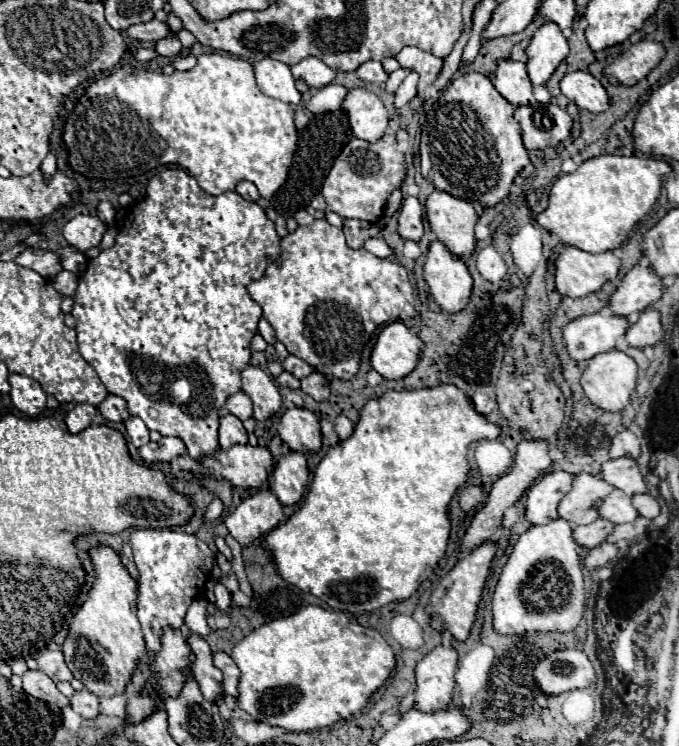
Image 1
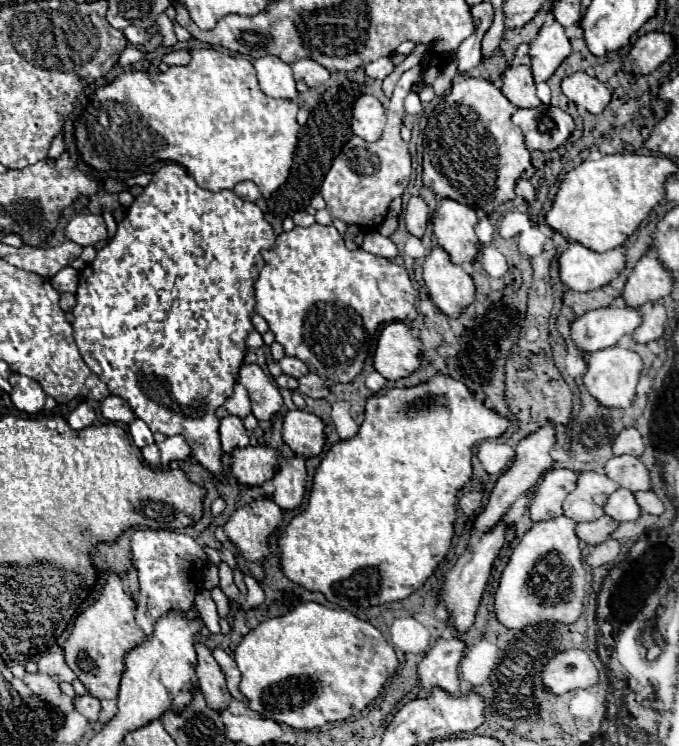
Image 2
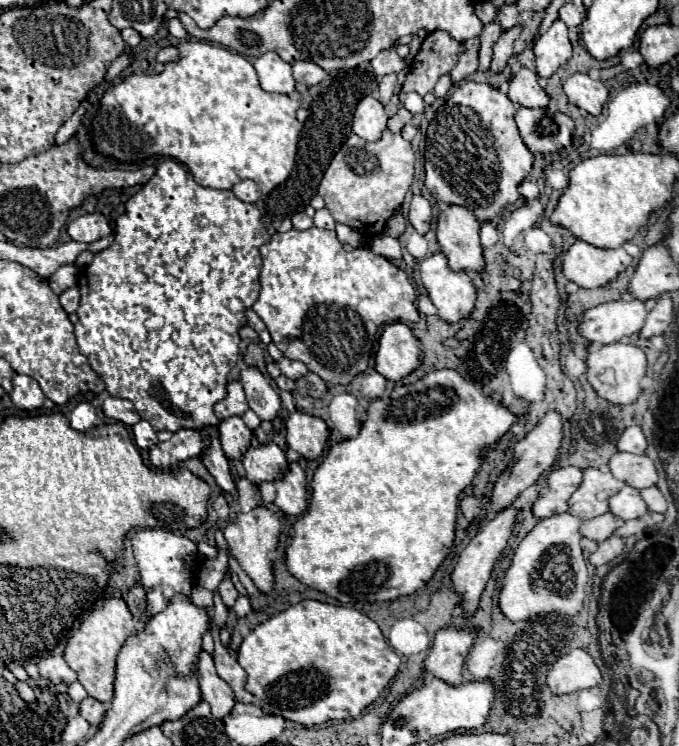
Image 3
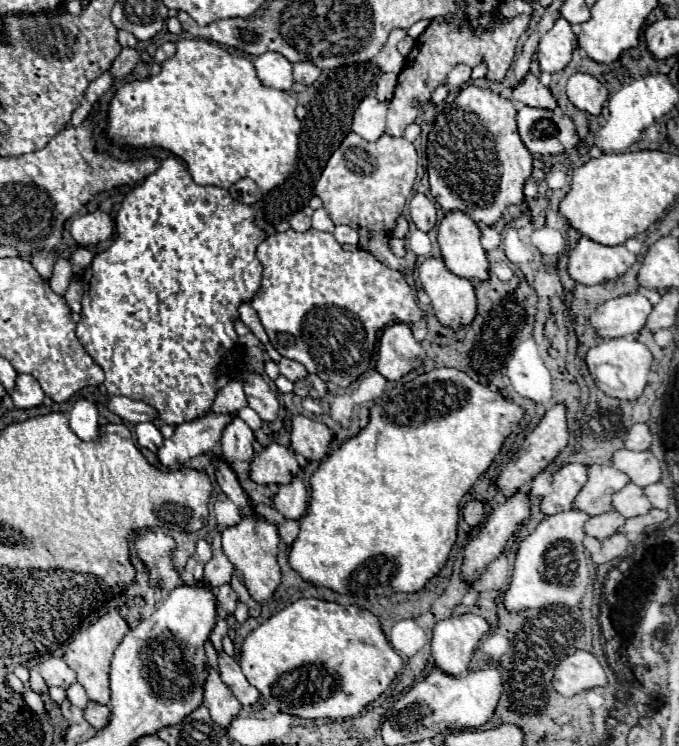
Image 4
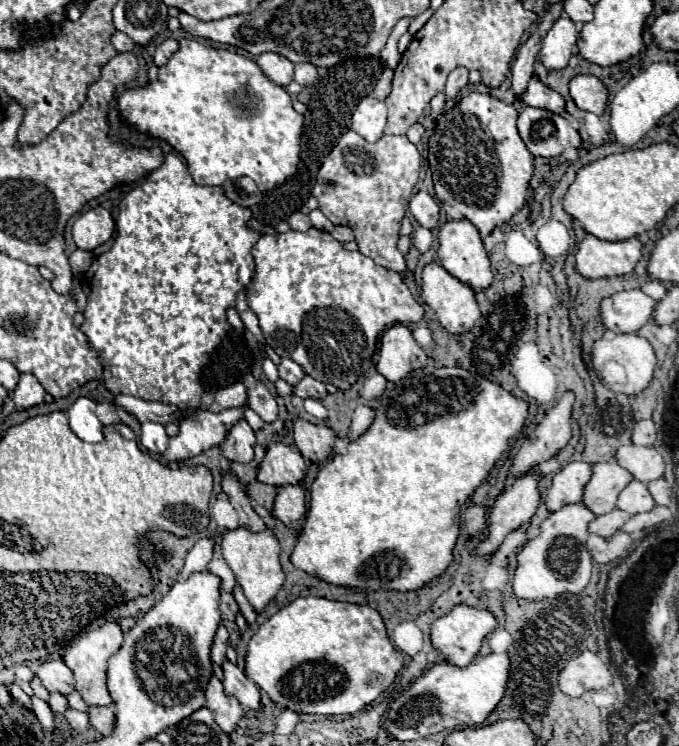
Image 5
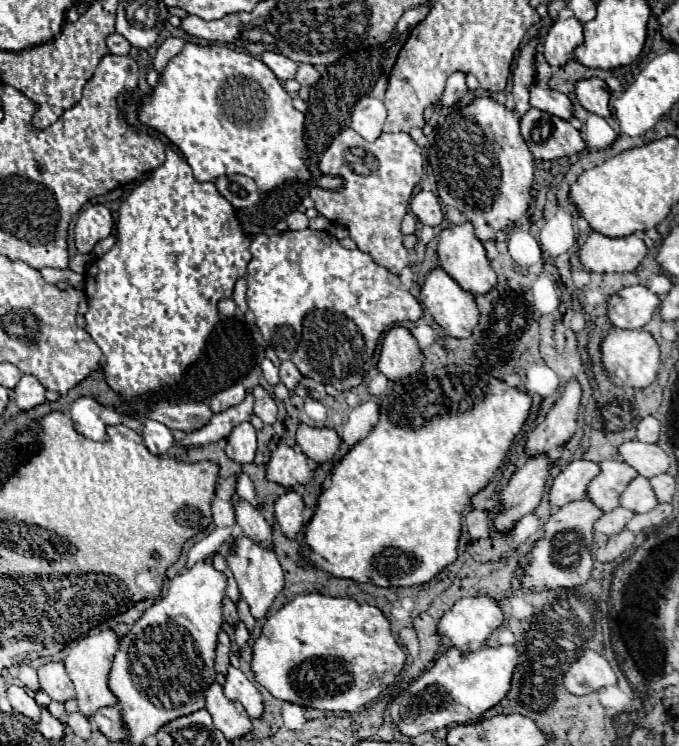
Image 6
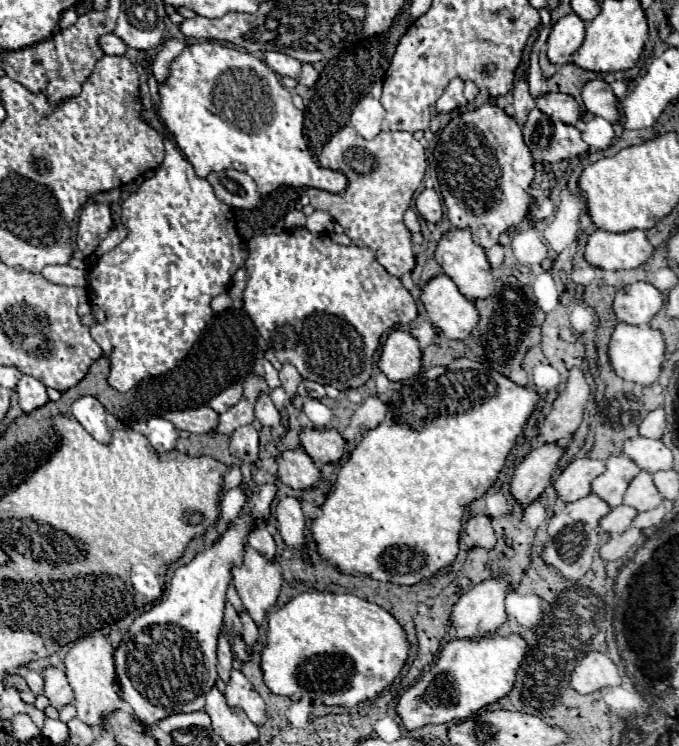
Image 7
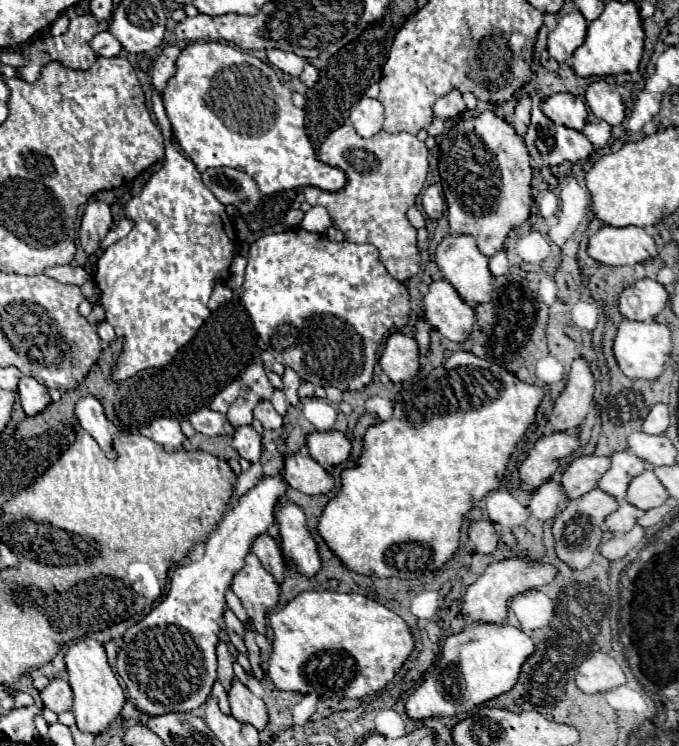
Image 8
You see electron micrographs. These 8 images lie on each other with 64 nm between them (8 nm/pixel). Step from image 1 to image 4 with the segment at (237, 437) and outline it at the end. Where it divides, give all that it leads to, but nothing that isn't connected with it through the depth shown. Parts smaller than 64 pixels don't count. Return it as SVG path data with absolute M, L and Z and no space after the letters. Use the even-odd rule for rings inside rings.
M234 416L232 422L224 428L222 438L220 438L222 458L226 462L234 462L234 460L250 462L252 452L254 452L252 442L254 442L254 432L248 428L248 424L244 420Z

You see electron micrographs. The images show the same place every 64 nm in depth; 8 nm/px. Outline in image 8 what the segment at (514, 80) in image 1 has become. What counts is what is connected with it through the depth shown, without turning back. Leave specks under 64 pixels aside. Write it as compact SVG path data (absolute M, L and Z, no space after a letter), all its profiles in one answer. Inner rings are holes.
M552 94L542 100L542 112L556 124L564 124L568 128L582 130L586 124L588 110L584 102L572 94Z

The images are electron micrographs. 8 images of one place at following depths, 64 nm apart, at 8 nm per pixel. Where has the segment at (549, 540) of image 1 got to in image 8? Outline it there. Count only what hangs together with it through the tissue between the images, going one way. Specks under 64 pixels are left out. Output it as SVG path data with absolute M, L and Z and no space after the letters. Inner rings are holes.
M594 488L588 494L584 494L582 498L570 500L568 506L556 516L556 520L552 524L552 536L556 540L556 544L554 544L556 556L564 564L568 564L572 570L588 568L590 562L592 562L594 552L598 550L600 538L602 538L602 522L616 508L618 508L618 502L612 500L612 496L608 496L606 492L600 492L598 488Z

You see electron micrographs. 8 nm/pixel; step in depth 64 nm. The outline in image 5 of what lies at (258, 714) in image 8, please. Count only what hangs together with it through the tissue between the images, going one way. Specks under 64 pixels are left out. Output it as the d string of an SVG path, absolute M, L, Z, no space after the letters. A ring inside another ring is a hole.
M230 660L222 662L222 670L224 670L224 690L232 696L236 696L240 700L242 706L250 708L250 710L258 710L260 708L260 690L256 688L256 684L252 684L246 674L232 664Z

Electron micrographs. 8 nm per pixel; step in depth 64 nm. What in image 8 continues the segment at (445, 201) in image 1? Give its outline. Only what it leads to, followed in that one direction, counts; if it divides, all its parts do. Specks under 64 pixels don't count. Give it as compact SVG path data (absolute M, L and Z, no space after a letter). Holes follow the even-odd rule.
M448 234L436 248L436 264L442 276L458 290L460 298L468 304L488 302L492 298L492 274L488 270L488 258L478 250L472 236L466 234Z

